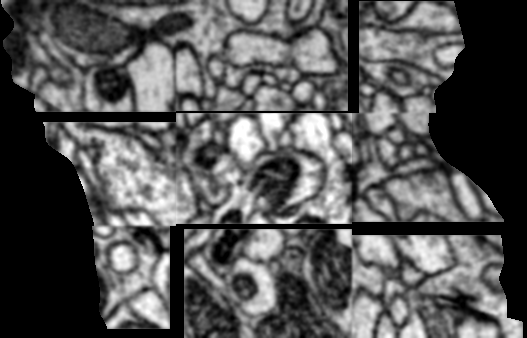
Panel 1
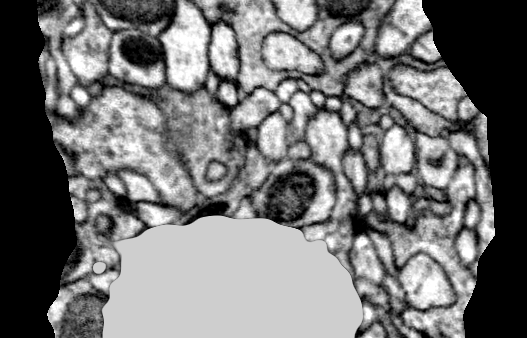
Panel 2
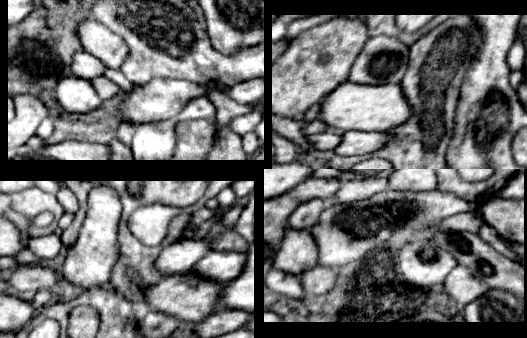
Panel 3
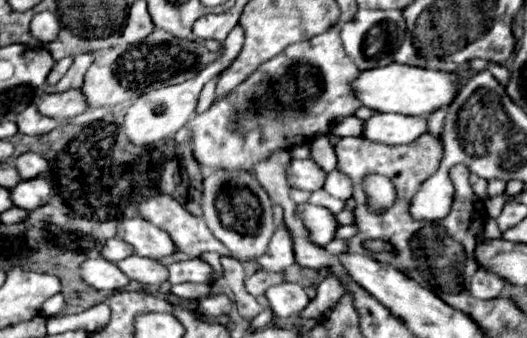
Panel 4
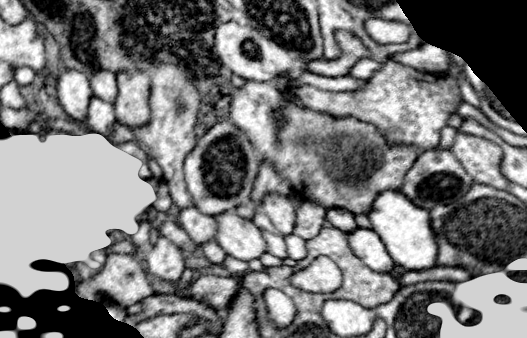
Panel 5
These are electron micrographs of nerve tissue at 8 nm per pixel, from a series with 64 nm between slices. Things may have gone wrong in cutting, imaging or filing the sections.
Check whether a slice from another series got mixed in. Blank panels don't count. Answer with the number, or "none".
none

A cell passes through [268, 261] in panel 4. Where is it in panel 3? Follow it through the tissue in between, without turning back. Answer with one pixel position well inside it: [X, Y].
[249, 92]

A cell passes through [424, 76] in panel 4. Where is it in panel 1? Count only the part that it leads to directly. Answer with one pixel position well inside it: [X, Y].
[153, 74]

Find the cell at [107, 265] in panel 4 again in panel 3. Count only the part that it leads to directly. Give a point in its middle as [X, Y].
[77, 96]

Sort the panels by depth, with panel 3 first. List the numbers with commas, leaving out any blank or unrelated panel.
3, 1, 2, 5, 4

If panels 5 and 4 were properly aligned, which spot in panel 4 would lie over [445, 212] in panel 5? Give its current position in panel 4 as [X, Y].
[403, 52]

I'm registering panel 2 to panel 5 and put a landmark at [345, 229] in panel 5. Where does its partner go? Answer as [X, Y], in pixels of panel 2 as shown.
[230, 76]

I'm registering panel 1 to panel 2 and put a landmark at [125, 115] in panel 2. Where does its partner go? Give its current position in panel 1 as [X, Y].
[124, 166]

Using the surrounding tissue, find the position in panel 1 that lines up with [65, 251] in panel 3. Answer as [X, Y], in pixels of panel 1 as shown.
[303, 77]

